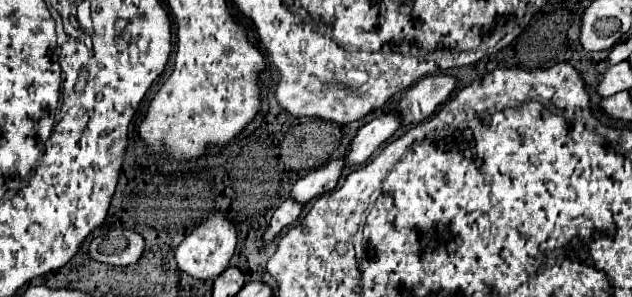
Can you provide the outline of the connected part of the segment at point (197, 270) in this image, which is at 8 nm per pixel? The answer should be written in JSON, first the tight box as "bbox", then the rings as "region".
{"bbox":[175,212,237,280],"region":[[[215,212],[179,244],[179,248],[175,250],[175,260],[179,270],[187,272],[193,278],[201,278],[201,280],[217,278],[229,266],[229,260],[235,254],[235,246],[237,246],[235,224],[229,218],[225,218],[221,212]]]}

